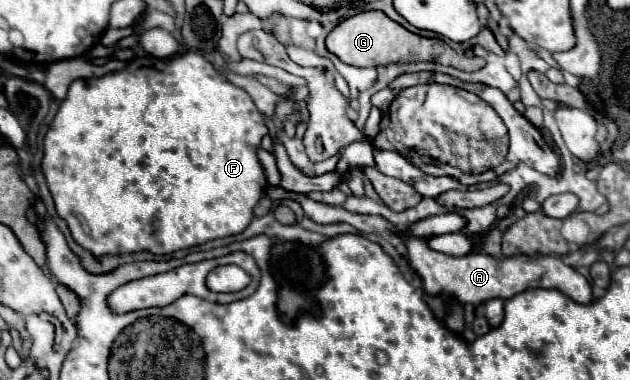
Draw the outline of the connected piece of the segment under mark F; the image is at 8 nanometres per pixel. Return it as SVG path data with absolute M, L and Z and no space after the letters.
M195 52L177 54L171 60L157 60L153 56L143 56L127 62L125 70L111 72L103 78L89 78L89 80L75 80L69 86L69 94L63 100L59 112L55 114L49 132L43 140L43 160L41 170L47 180L49 192L55 200L57 214L67 222L71 238L85 250L89 250L95 258L101 258L101 254L127 254L127 252L148 251L155 255L169 255L187 246L197 246L207 240L225 238L241 234L253 220L253 208L261 200L261 196L267 190L267 178L265 172L257 160L257 148L261 144L261 138L269 134L265 120L257 106L253 104L251 96L227 82L203 56Z

